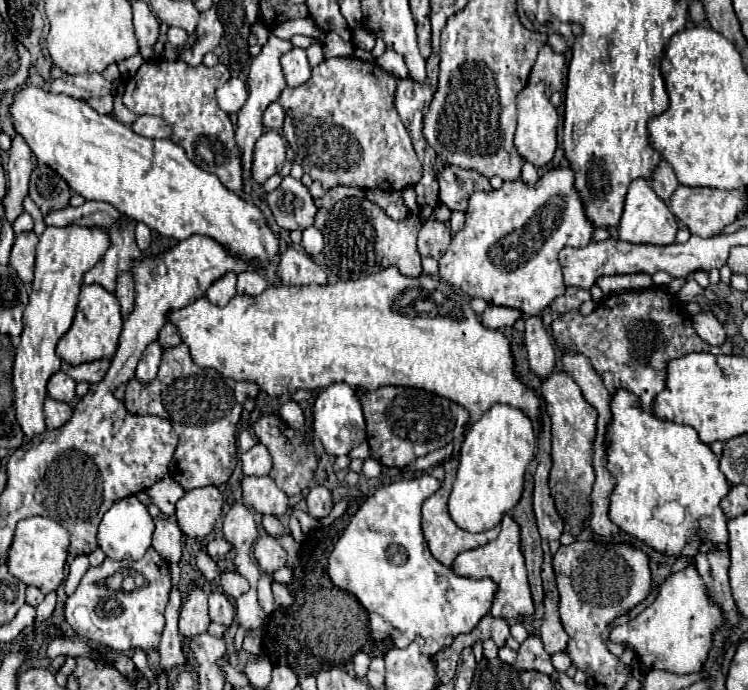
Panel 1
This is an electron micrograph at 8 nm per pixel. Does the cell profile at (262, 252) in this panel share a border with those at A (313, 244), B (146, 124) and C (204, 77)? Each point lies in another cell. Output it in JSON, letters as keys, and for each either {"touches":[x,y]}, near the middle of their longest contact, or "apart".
{"A":"apart","B":{"touches":[147,136]},"C":{"touches":[202,168]}}

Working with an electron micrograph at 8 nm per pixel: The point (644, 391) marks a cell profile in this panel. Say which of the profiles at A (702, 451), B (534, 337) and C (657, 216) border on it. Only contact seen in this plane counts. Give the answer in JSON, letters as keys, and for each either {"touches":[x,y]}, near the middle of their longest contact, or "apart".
{"A":{"touches":[636,394]},"B":{"touches":[551,338]},"C":"apart"}

